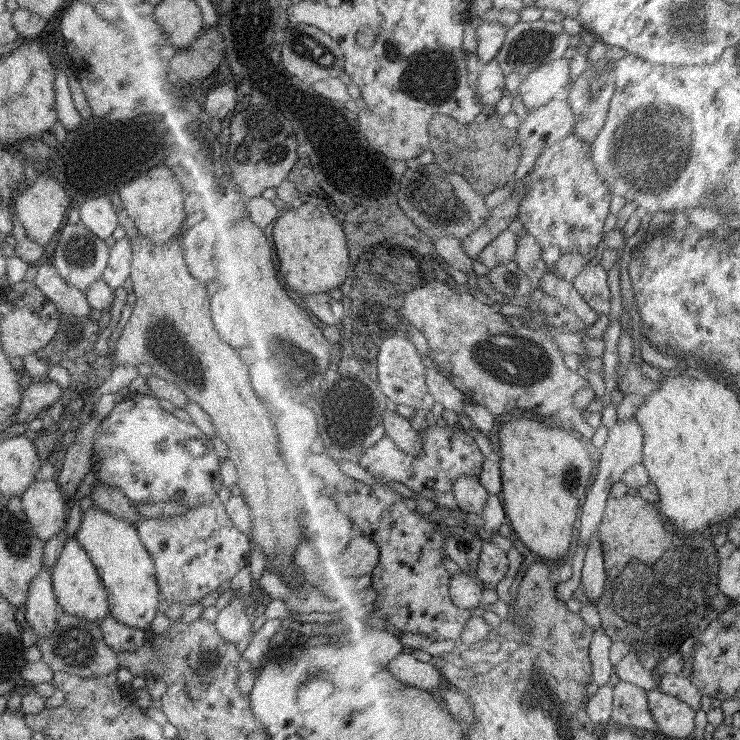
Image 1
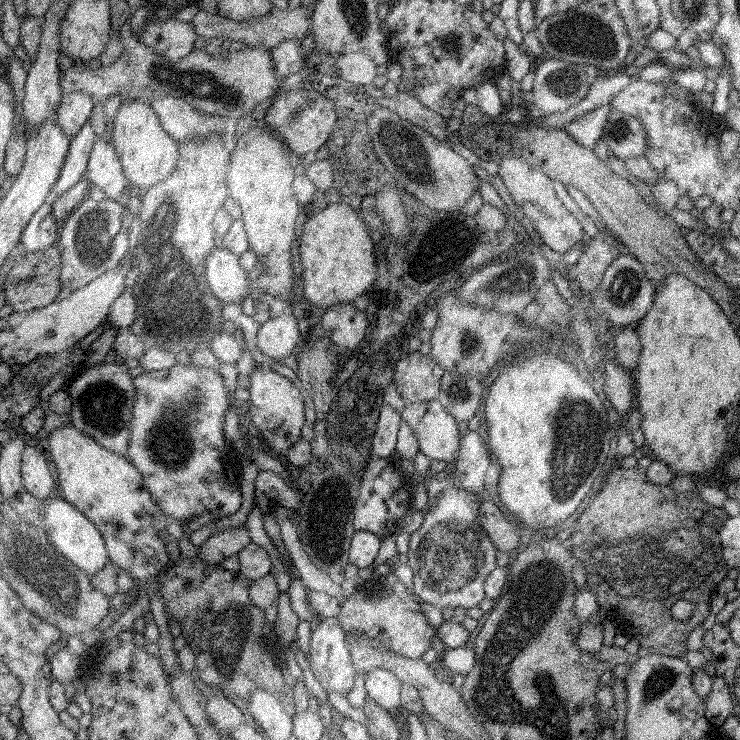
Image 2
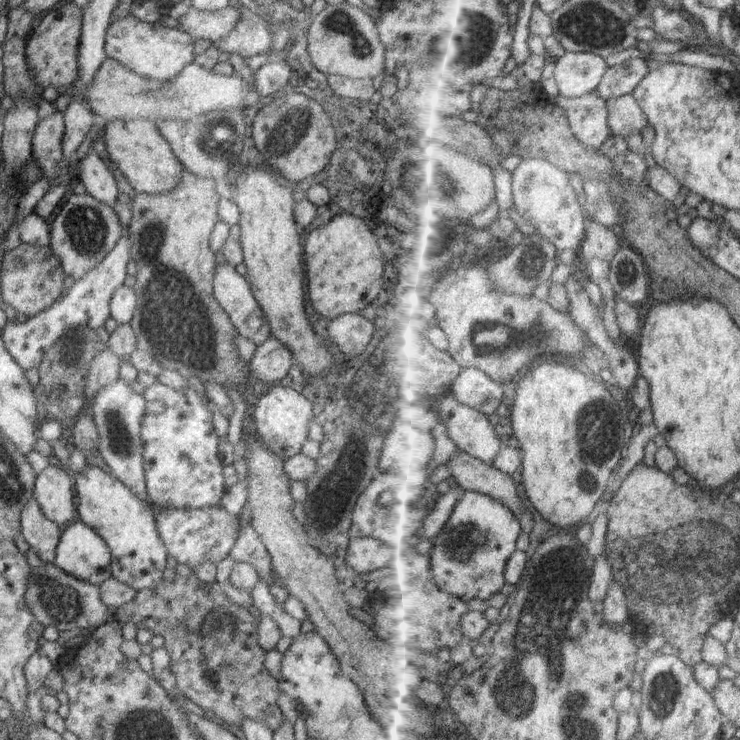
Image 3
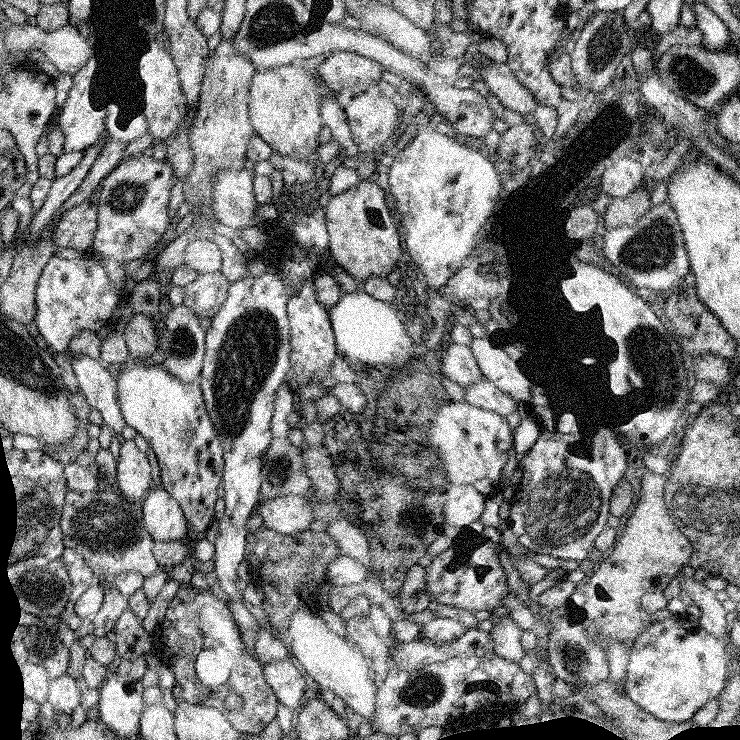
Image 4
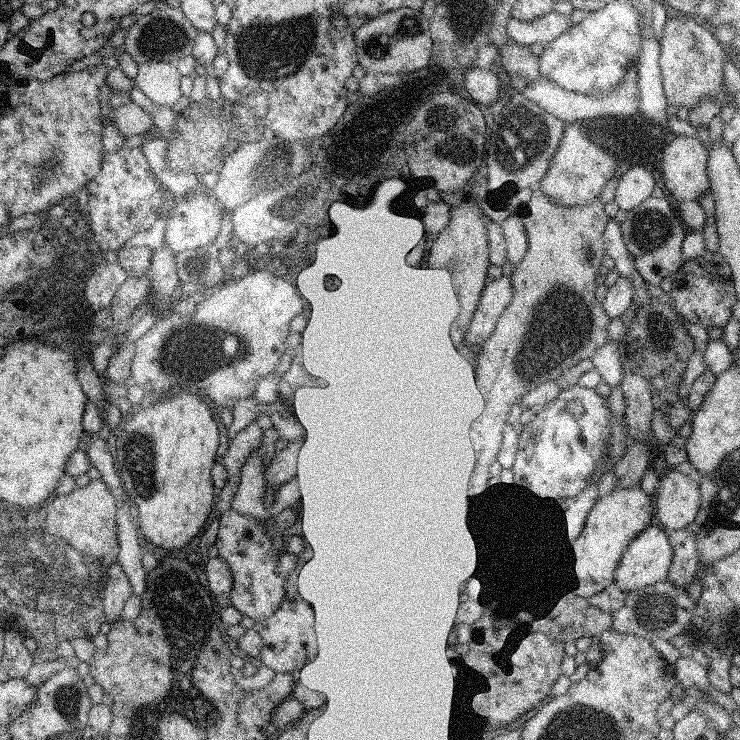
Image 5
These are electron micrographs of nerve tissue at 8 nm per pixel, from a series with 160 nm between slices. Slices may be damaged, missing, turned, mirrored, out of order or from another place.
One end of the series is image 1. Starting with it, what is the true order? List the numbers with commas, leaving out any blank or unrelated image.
1, 5, 3, 2, 4

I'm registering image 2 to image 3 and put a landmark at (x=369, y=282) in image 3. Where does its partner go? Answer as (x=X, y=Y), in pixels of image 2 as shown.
(x=371, y=267)

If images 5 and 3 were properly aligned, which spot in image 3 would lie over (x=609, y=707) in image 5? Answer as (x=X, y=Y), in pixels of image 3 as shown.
(x=116, y=707)

